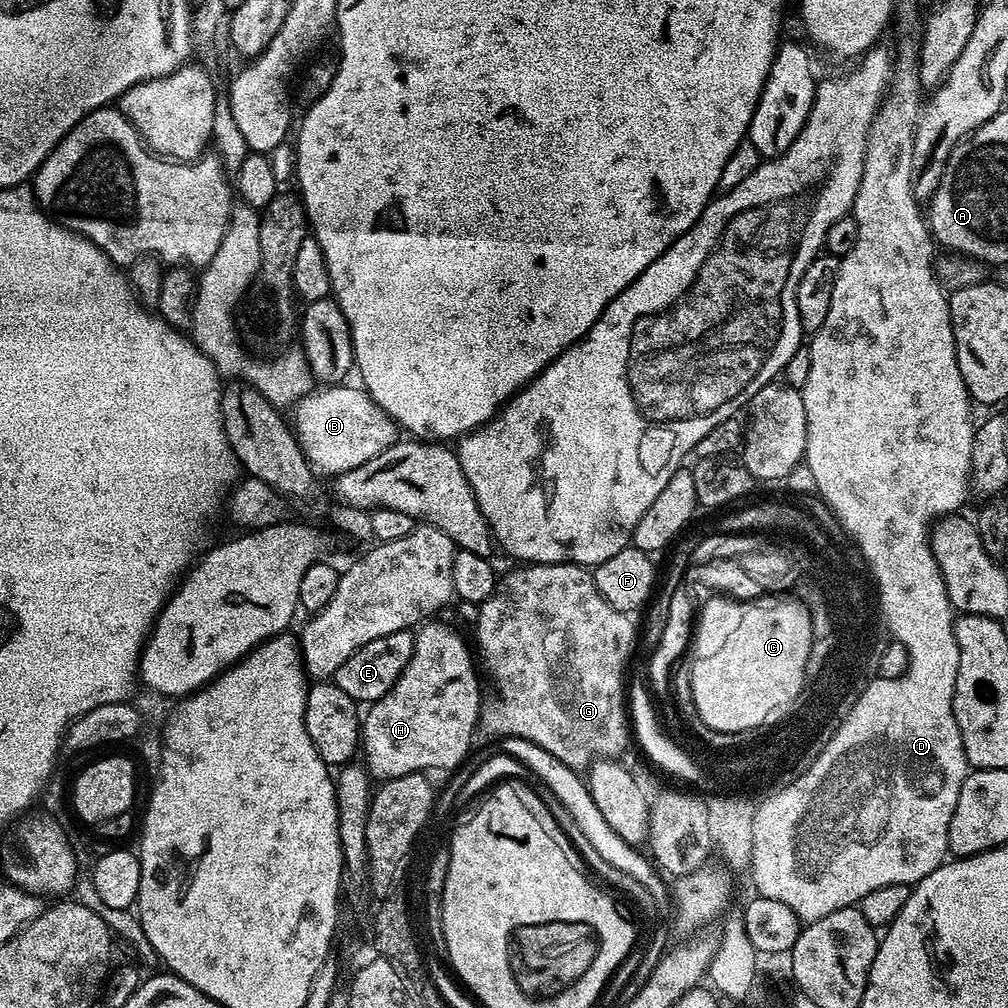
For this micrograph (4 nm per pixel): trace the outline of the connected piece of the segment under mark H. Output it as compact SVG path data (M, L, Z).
M423 623L415 633L415 646L398 682L382 698L373 701L370 710L361 721L362 756L369 777L378 782L404 777L430 770L455 771L467 761L474 732L478 730L480 710L484 700L480 698L480 684L470 650L463 638L448 624Z

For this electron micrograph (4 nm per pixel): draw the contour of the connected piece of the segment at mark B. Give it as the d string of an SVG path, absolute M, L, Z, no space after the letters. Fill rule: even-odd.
M324 386L319 389L321 392L313 390L297 400L291 409L290 427L296 433L296 440L304 451L304 457L317 473L329 472L329 477L332 478L341 476L346 470L354 470L354 466L362 466L362 462L370 462L370 458L378 458L382 450L398 440L396 421L390 419L386 410L382 410L382 406L378 406L378 402L374 402L374 398L370 398L363 387L348 387Z

